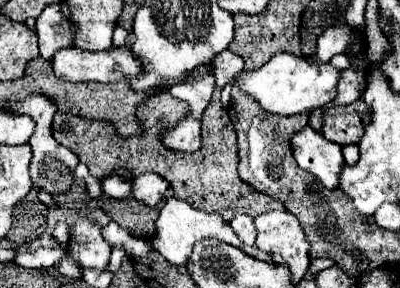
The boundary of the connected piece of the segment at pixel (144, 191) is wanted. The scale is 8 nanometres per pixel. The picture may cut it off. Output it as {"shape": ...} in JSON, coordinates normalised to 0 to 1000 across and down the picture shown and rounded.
{"shape":[[[398,604],[343,611],[328,639],[333,639],[333,681],[368,715],[393,715],[408,694],[413,660],[423,653],[423,639],[408,618],[398,618]]]}

